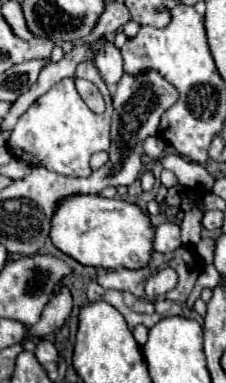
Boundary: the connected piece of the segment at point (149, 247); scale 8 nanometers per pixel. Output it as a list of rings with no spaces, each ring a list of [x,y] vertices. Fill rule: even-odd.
[[[71,195],[61,199],[51,217],[49,237],[57,249],[81,265],[103,269],[145,267],[153,251],[153,227],[147,213],[123,199],[107,199],[101,195]]]

